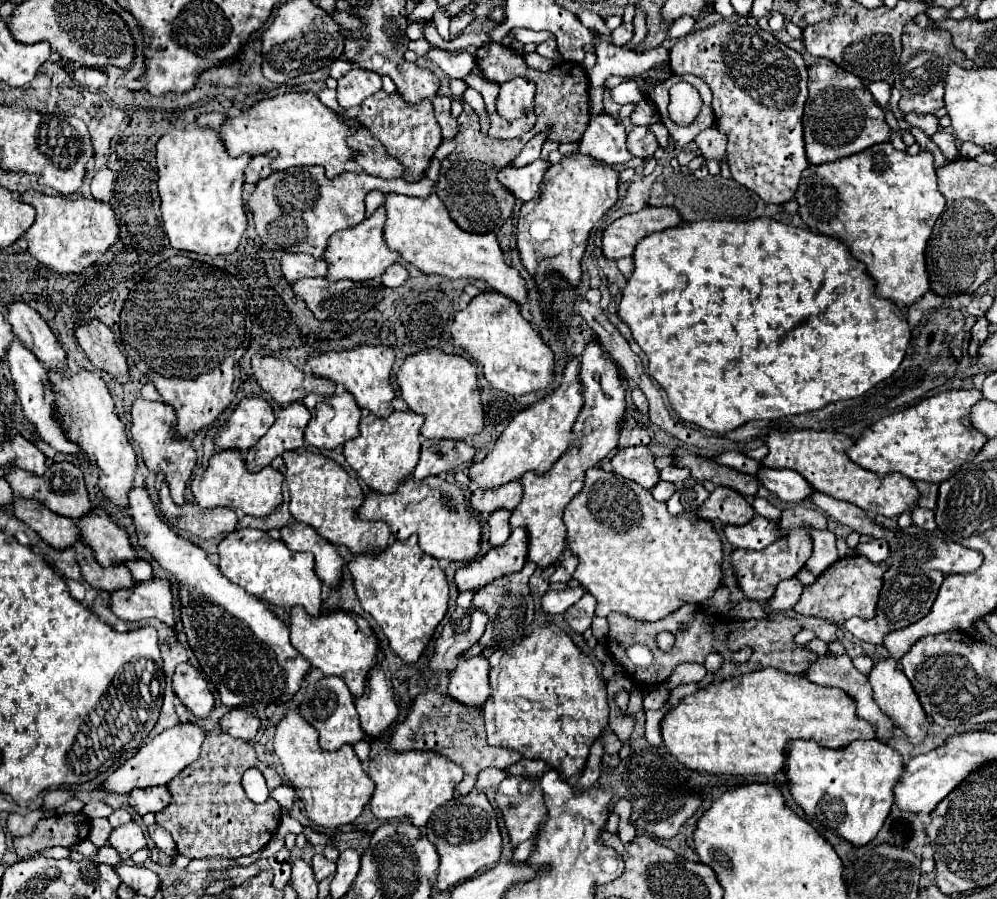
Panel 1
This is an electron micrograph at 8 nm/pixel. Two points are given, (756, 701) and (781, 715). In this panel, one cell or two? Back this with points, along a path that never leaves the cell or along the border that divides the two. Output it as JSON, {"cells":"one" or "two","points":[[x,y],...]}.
{"cells":"one","points":[[778,709]]}

